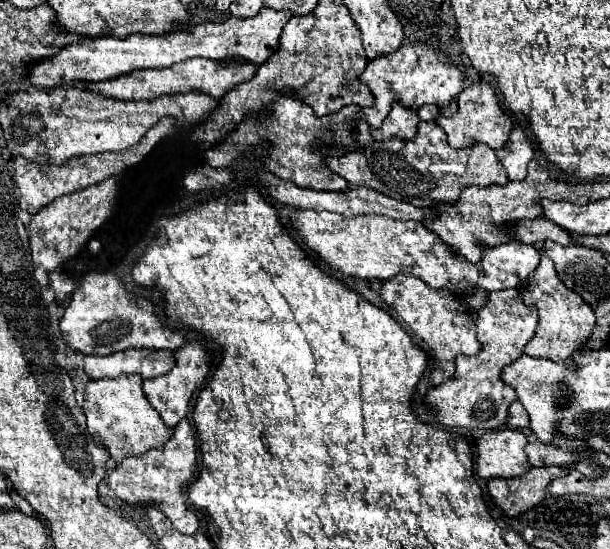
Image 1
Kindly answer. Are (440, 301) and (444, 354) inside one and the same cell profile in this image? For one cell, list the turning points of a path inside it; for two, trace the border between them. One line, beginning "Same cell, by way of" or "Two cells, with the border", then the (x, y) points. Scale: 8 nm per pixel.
Same cell, by way of (436, 337)

